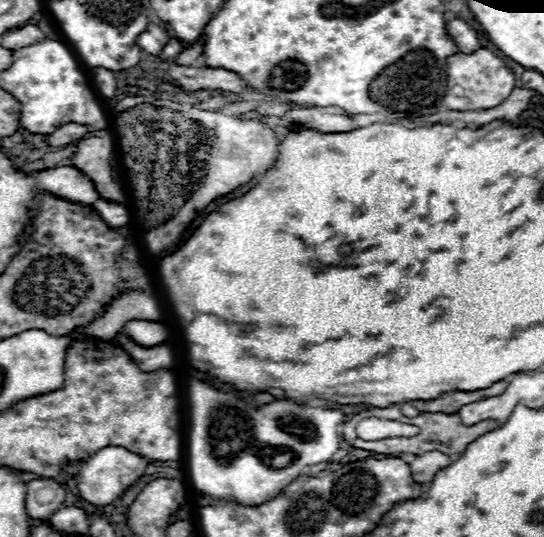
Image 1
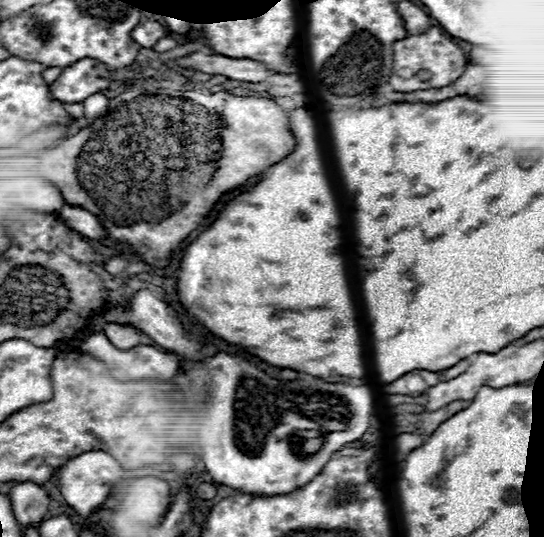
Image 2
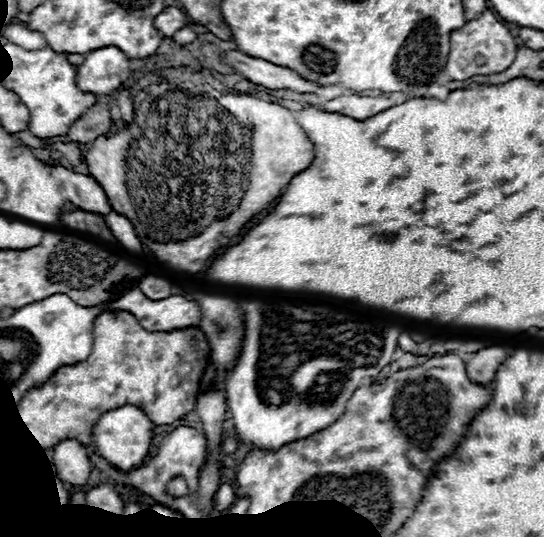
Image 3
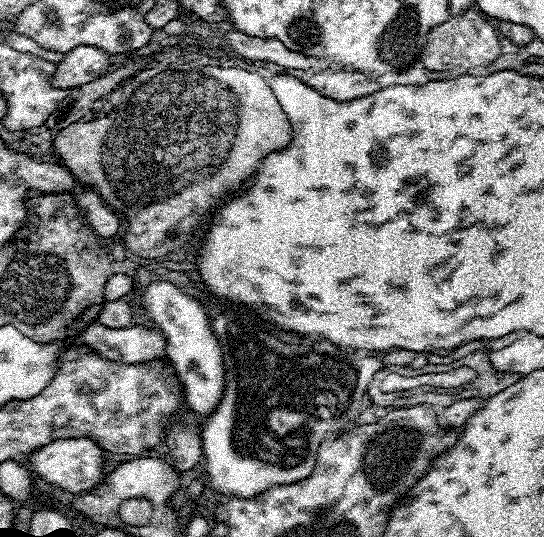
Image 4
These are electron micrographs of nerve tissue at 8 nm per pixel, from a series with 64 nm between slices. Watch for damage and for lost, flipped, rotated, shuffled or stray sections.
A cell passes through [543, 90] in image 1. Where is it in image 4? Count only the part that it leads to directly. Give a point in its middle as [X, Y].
[519, 34]

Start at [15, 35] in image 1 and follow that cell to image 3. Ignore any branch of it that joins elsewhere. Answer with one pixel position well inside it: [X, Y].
[31, 40]

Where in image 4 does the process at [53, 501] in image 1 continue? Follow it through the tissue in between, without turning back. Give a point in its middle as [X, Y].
[14, 479]

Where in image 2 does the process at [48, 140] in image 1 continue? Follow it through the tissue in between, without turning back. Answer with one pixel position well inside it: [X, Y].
[36, 142]

